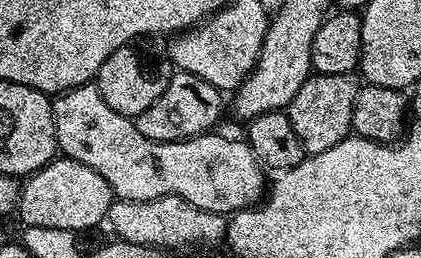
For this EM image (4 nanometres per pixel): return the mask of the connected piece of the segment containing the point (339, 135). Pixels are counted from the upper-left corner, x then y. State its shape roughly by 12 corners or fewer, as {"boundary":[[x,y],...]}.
{"boundary":[[313,74],[287,115],[306,153],[350,135],[359,80]]}

